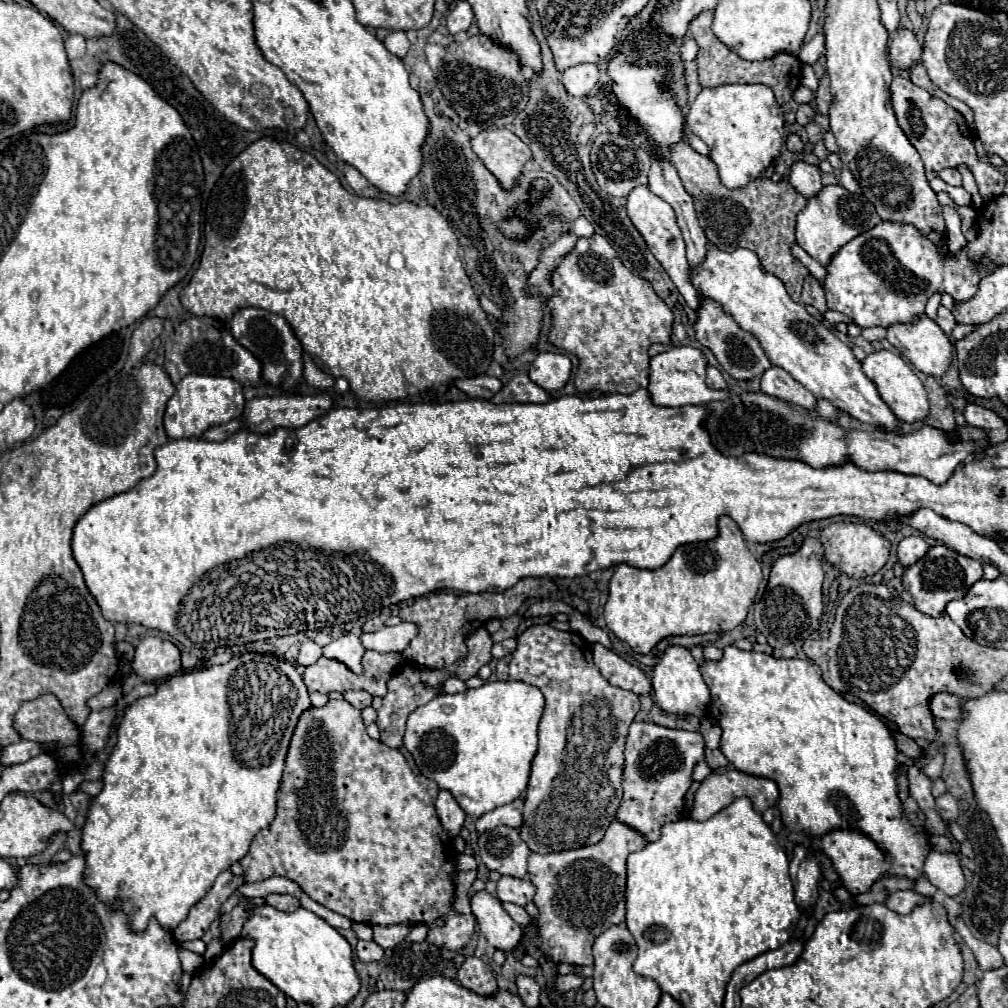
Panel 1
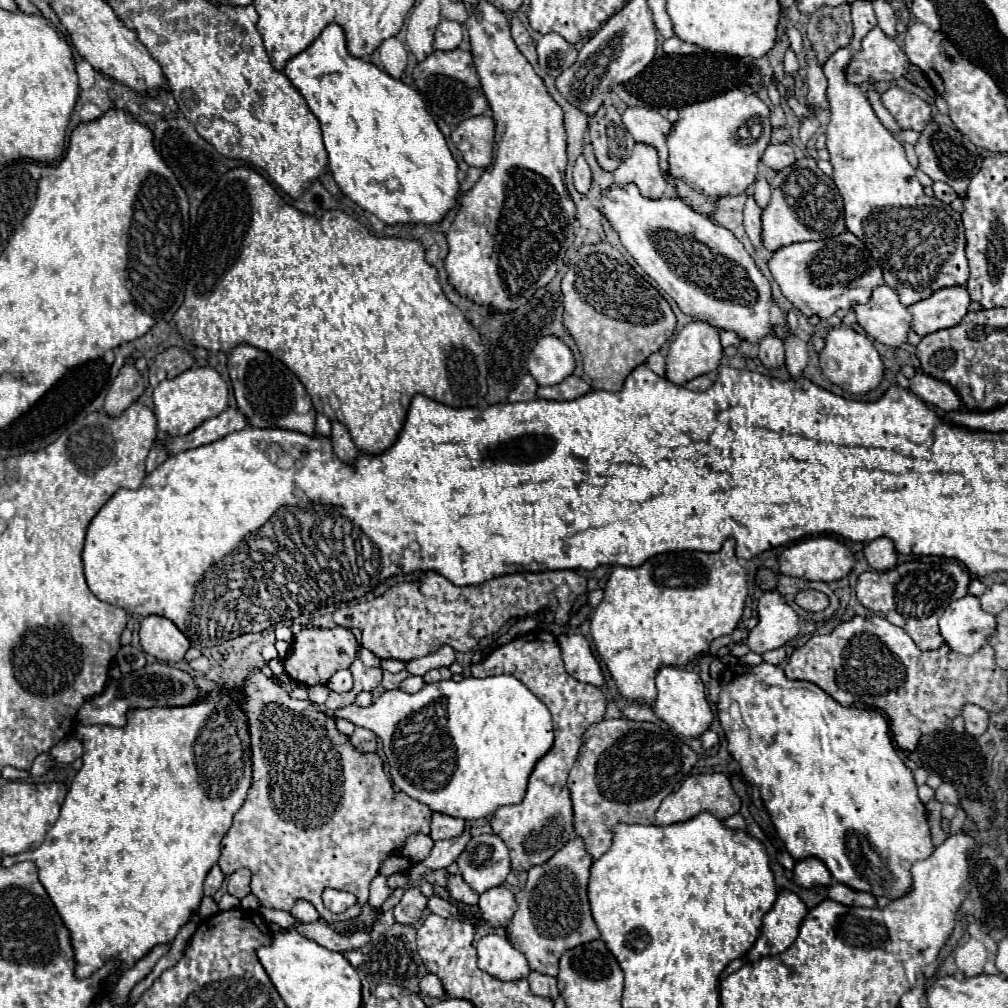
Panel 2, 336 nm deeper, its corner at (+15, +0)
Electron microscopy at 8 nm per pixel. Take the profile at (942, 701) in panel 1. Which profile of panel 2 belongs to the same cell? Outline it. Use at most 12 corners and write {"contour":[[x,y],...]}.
{"contour":[[967,704],[961,714],[965,732],[981,736],[989,726],[983,708]]}

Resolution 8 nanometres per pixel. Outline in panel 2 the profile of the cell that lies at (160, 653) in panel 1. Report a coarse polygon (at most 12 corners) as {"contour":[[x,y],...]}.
{"contour":[[147,616],[143,650],[163,662],[183,660],[189,638],[169,618]]}

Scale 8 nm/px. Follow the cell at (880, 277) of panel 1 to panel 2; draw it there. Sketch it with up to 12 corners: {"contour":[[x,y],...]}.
{"contour":[[851,232],[781,246],[769,260],[805,316],[867,302],[879,264]]}

